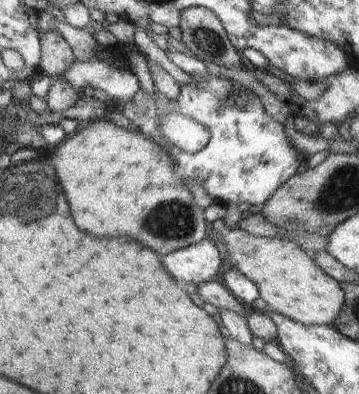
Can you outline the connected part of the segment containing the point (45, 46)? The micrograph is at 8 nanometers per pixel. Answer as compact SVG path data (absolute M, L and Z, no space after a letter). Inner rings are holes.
M40 31L41 59L39 69L47 76L58 76L74 62L73 50L57 31Z

